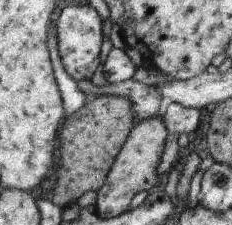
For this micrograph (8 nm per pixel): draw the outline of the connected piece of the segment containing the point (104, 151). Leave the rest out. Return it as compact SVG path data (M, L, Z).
M95 96L80 112L68 116L62 123L62 152L54 185L53 201L63 209L78 202L85 192L98 192L107 182L116 156L135 128L132 102L121 96Z

